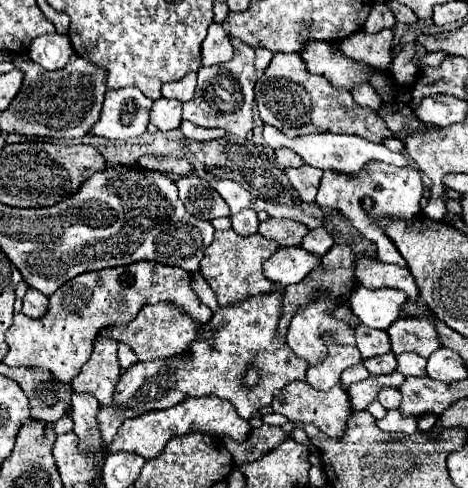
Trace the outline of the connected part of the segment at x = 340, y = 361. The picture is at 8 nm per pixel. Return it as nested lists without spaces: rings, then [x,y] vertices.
[[[323,333],[321,335],[325,345],[329,347],[327,357],[317,363],[317,365],[309,365],[307,369],[307,381],[317,387],[317,389],[331,389],[333,385],[341,383],[341,373],[351,367],[361,363],[361,353],[355,345],[341,345],[335,341],[335,337],[331,333]]]

